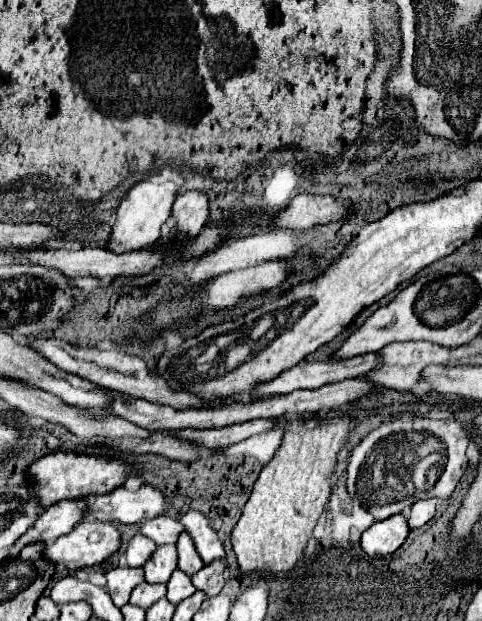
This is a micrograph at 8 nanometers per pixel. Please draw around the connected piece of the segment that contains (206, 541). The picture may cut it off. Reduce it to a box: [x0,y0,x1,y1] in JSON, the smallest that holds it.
[177,510,225,564]

